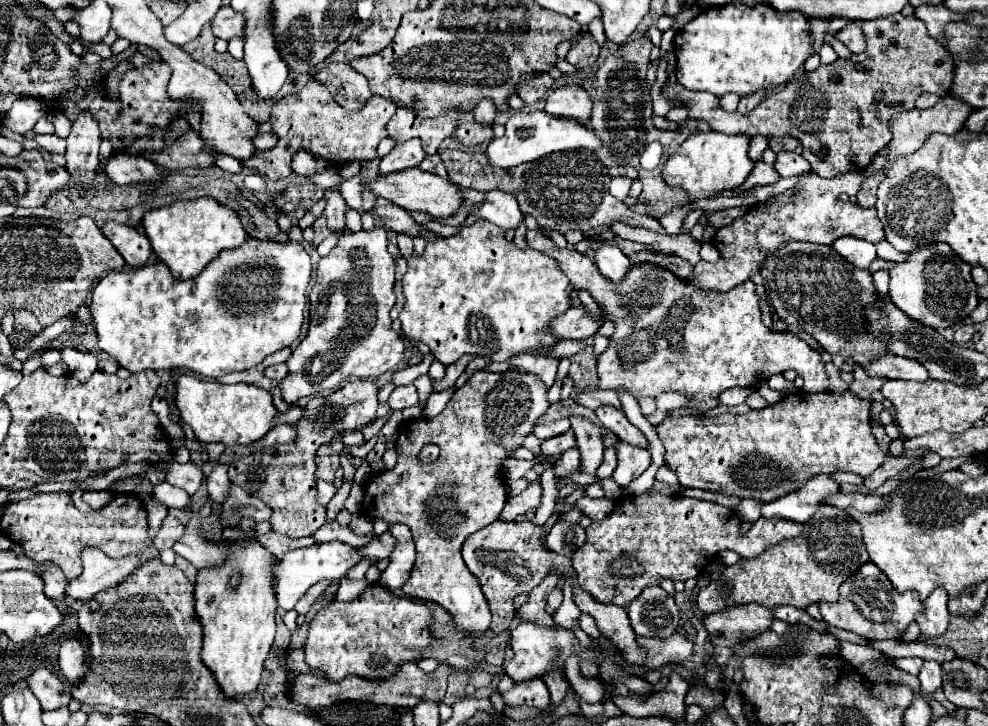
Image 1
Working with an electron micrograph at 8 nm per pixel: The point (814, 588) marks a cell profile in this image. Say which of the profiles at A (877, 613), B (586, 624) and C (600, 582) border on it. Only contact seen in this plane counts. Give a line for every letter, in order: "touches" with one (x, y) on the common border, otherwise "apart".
A: touches (841, 584)
B: apart
C: touches (775, 544)

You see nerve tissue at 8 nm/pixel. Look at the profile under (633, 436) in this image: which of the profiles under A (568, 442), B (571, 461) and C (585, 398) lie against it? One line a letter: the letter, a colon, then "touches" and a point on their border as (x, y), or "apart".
A: apart
B: apart
C: touches (611, 406)

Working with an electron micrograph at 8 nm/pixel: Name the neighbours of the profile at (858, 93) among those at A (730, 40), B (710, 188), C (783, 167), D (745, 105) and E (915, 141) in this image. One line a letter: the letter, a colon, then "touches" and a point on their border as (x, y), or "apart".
A: touches (697, 90)
B: touches (731, 134)
C: touches (806, 160)
D: touches (751, 111)
E: touches (891, 119)

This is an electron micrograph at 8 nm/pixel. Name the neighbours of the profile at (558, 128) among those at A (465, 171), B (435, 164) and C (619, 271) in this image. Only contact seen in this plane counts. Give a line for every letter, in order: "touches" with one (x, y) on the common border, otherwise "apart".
A: touches (501, 167)
B: apart
C: apart

